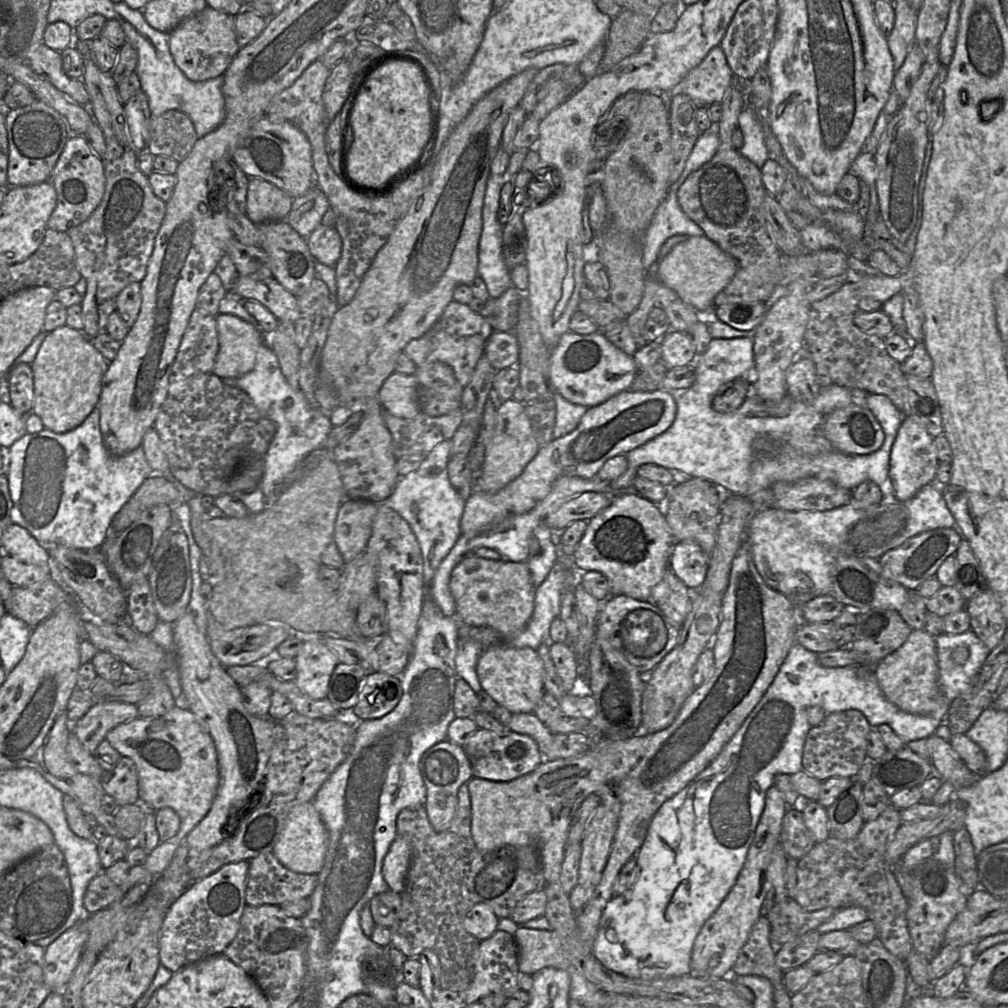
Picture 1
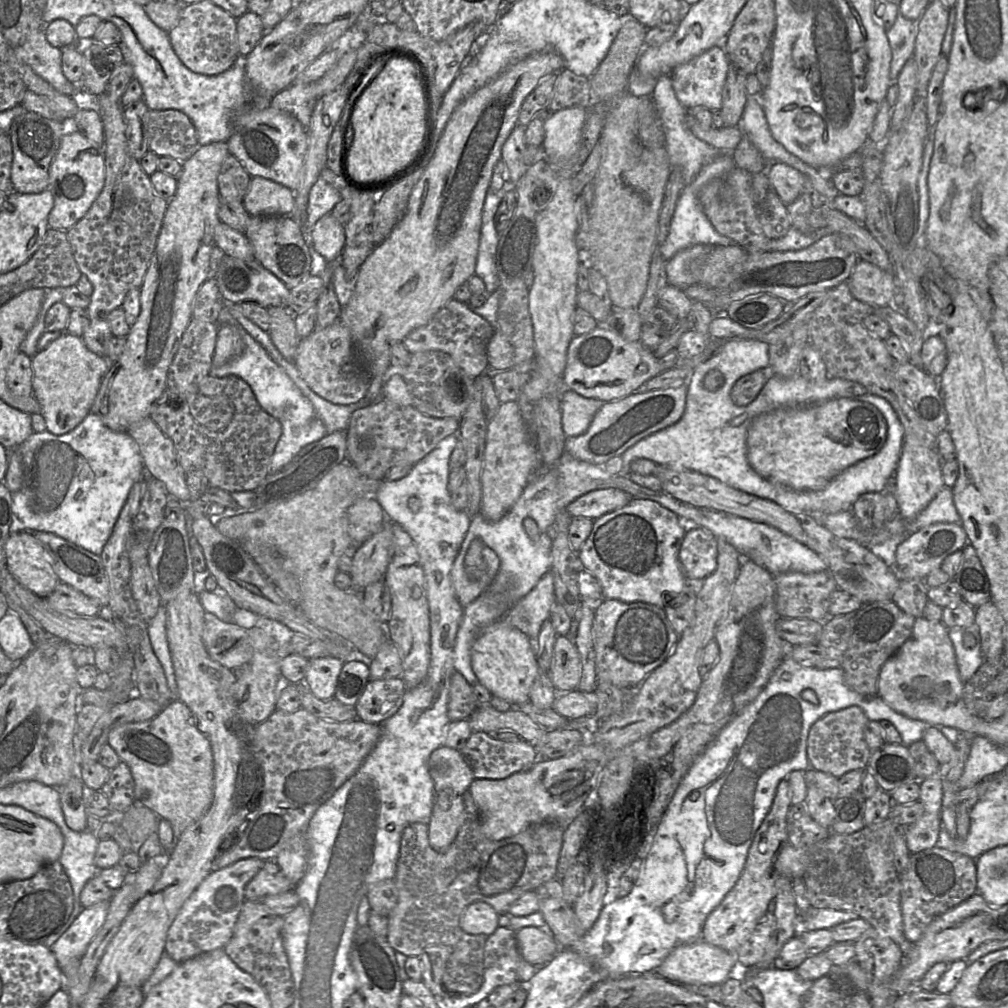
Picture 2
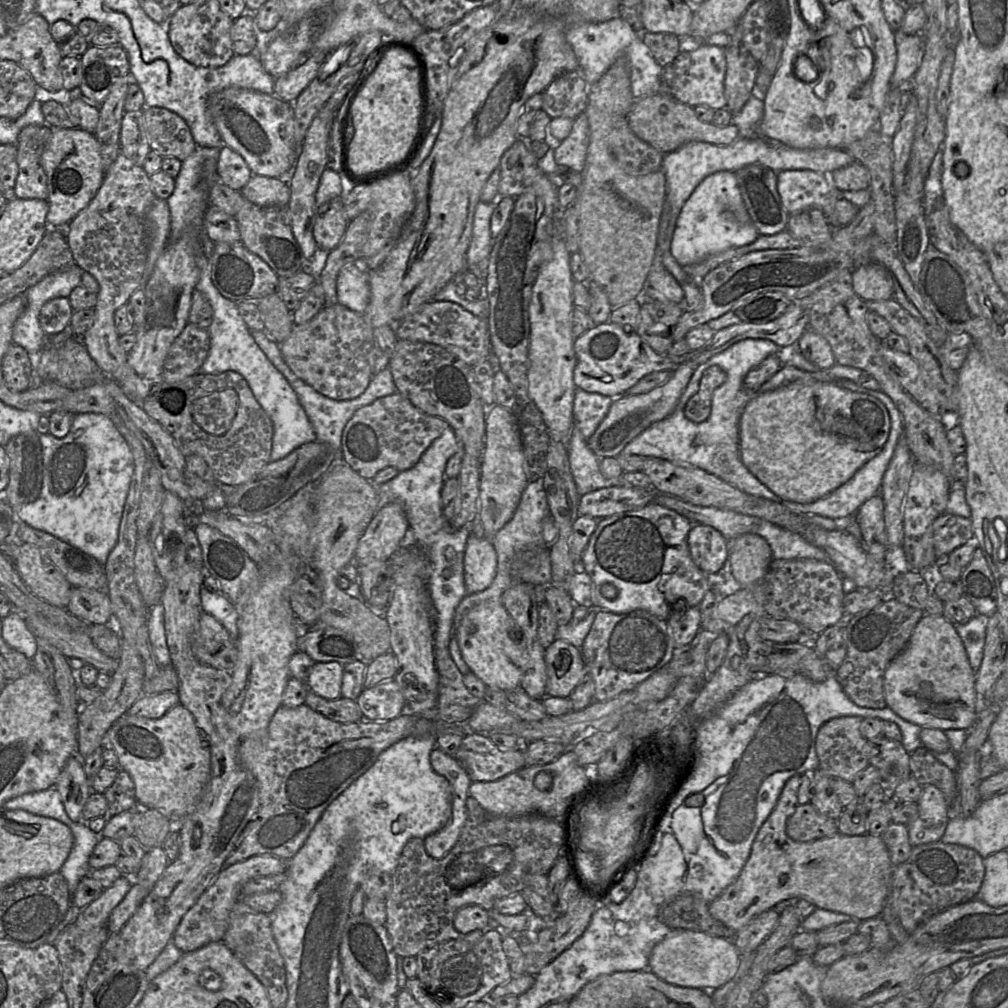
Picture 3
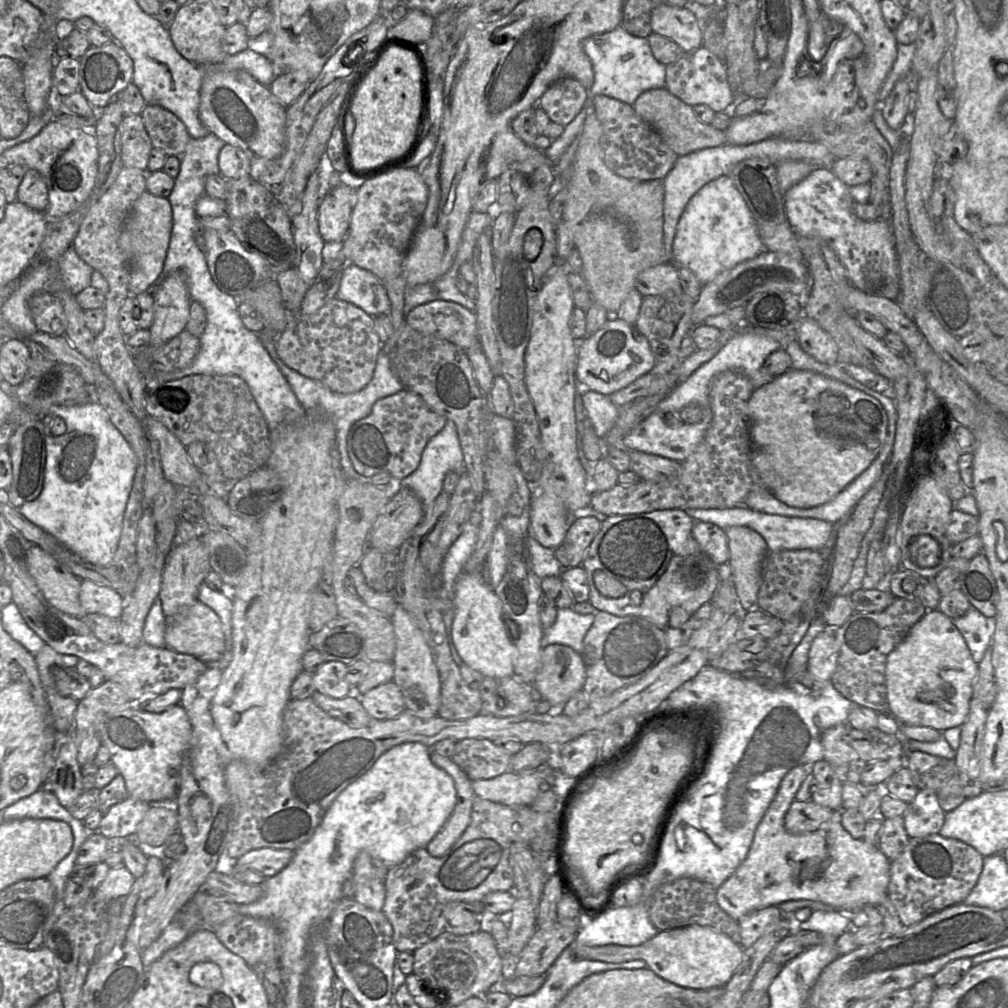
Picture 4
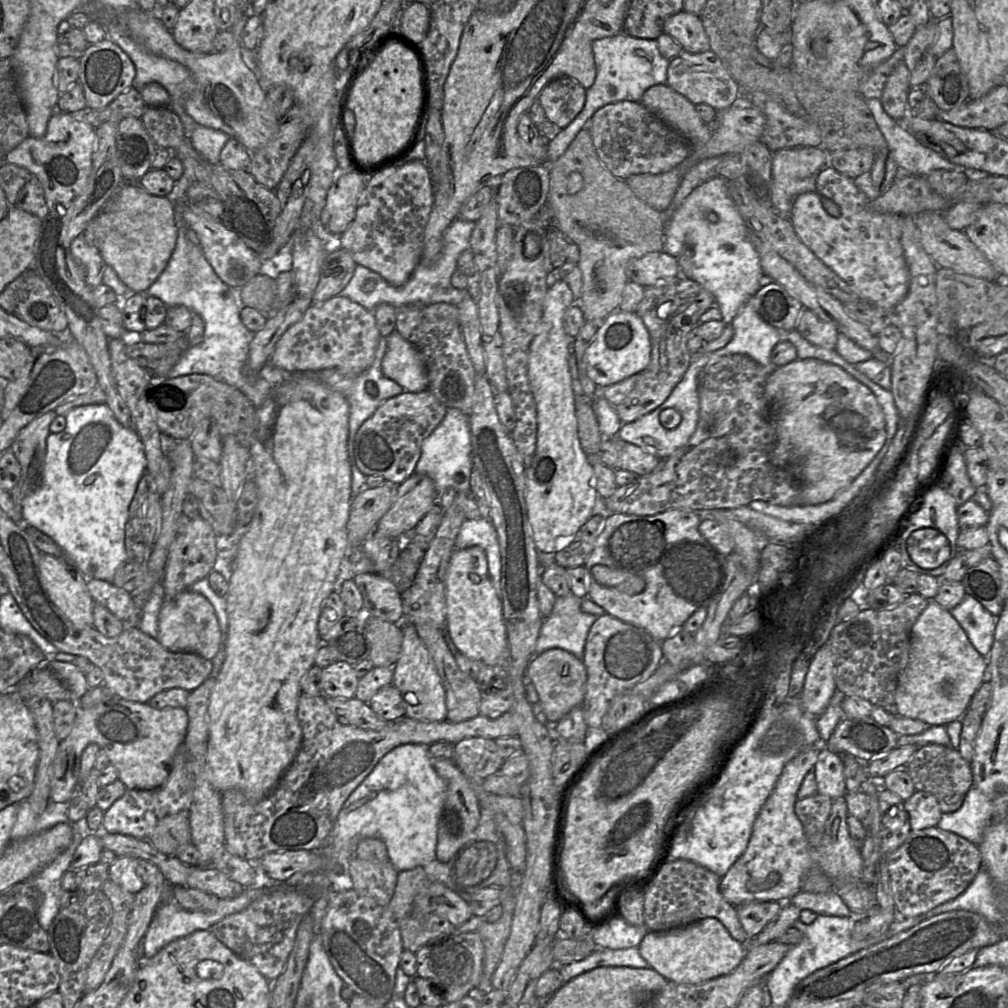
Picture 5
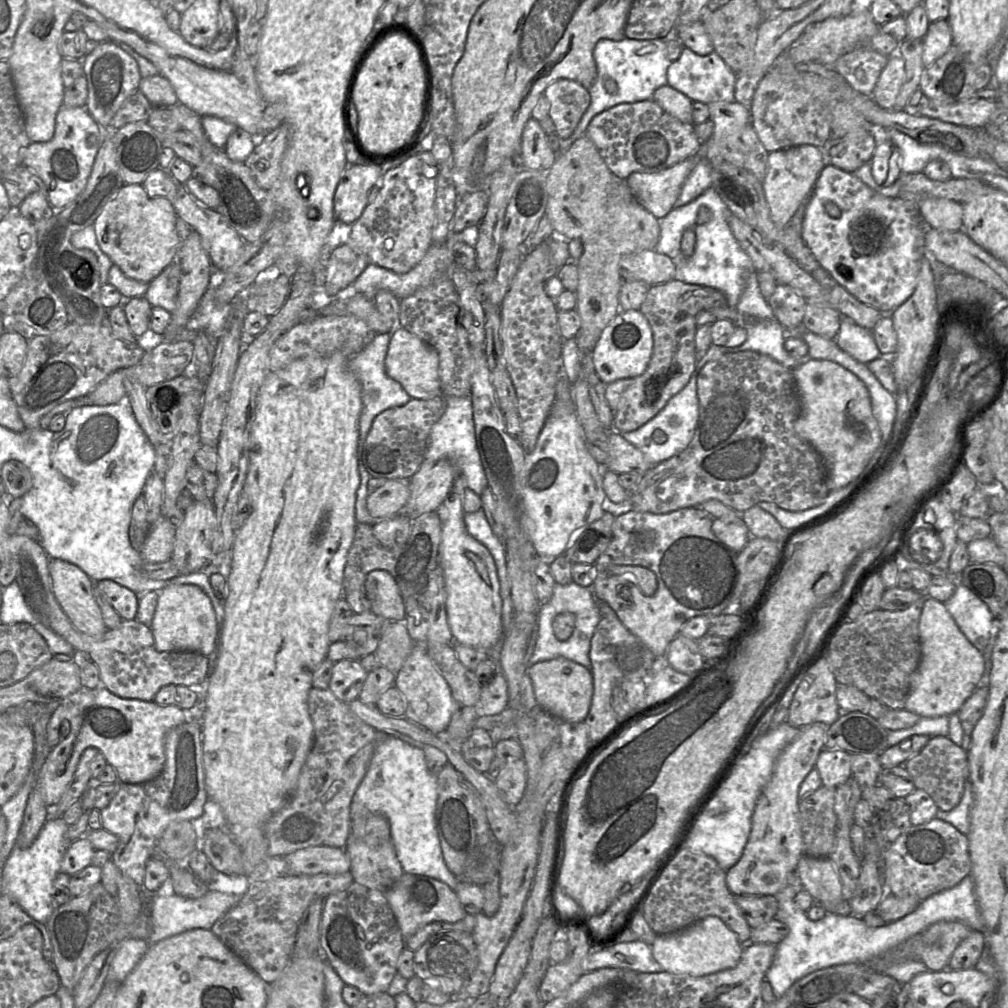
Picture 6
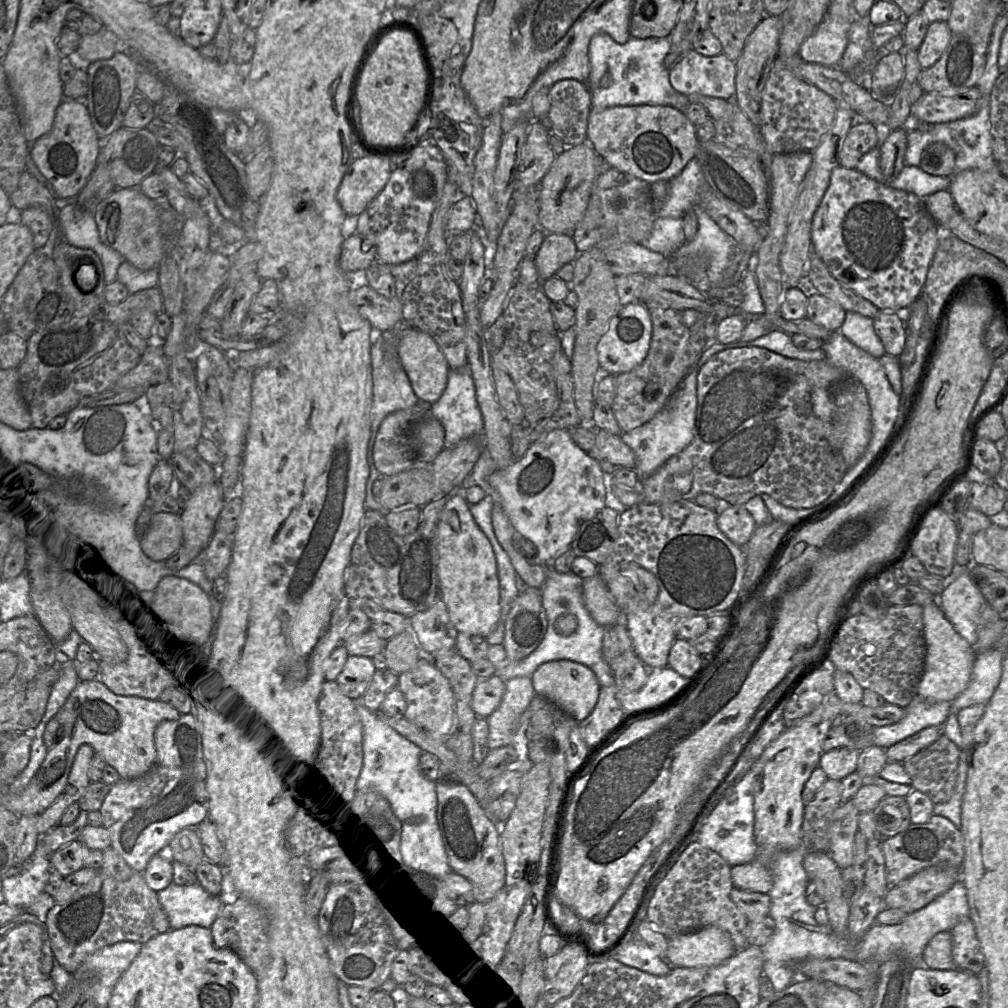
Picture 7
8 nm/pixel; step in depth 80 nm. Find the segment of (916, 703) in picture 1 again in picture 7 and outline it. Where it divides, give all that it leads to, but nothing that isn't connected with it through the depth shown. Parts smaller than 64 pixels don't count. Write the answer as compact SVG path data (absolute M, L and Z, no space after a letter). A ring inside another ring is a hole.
M938 601L923 606L923 627L926 642L924 671L917 688L917 696L931 703L953 702L969 685L976 652L953 628Z

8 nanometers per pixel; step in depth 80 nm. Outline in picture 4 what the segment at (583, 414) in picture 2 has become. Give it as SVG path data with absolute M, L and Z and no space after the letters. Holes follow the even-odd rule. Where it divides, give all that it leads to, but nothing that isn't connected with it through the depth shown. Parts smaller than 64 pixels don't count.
M594 391L584 392L582 401L595 433L603 439L614 427L619 408L612 402L609 395Z

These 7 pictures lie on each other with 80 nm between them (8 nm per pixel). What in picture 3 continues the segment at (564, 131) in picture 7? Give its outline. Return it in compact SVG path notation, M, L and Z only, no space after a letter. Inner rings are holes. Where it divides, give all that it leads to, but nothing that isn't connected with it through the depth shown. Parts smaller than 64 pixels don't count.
M579 71L566 72L556 77L543 95L542 110L550 118L575 120L588 105L589 84Z

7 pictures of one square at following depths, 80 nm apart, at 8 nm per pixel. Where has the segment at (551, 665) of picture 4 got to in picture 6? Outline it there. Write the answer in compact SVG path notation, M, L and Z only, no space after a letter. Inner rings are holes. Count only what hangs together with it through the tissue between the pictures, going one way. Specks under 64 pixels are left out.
M559 657L529 666L527 675L532 681L537 703L543 710L560 721L584 722L590 710L594 691L590 669Z

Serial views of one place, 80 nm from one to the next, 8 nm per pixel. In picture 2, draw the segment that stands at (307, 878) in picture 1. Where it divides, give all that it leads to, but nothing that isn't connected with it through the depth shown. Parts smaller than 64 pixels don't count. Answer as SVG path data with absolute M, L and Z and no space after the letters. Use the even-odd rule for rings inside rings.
M265 860L264 866L247 883L245 899L261 901L267 896L292 891L295 885L284 875L275 860Z

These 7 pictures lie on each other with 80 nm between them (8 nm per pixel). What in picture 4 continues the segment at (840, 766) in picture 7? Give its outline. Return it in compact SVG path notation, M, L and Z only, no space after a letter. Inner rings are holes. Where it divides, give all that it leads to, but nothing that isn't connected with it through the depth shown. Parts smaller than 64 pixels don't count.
M824 759L812 765L811 801L833 811L842 811L842 782Z

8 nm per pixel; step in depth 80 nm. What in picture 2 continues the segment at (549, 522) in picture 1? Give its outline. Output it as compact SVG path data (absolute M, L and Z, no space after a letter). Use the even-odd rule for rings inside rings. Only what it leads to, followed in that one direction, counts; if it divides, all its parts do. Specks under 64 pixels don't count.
M614 488L590 491L566 506L572 518L584 517L591 520L617 510L630 502L633 497Z

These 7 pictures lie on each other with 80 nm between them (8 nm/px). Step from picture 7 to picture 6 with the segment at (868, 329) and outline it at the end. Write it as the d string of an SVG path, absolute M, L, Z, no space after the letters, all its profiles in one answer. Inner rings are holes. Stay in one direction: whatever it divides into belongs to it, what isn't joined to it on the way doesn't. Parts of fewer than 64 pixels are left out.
M843 318L836 336L837 345L861 363L869 363L880 357L871 330L856 324L852 319Z

